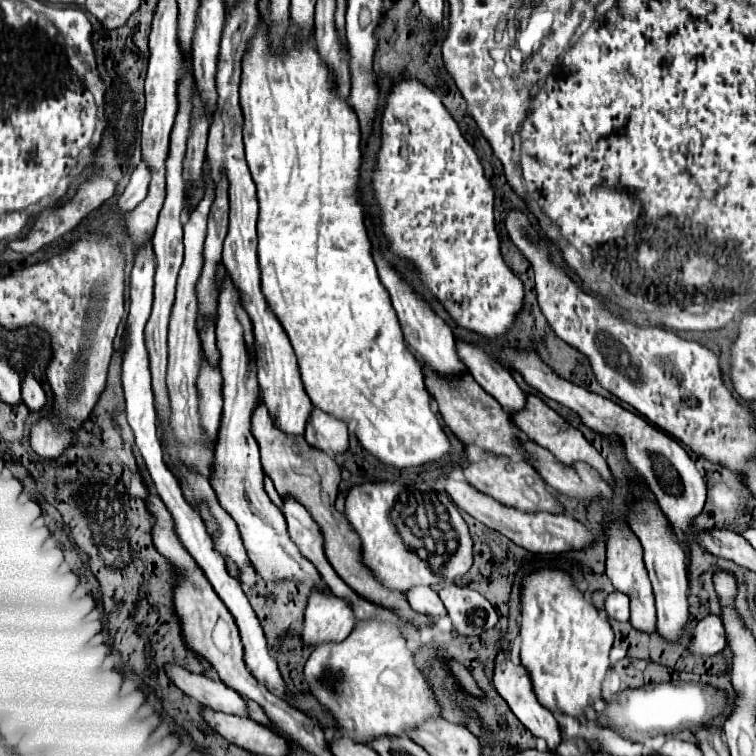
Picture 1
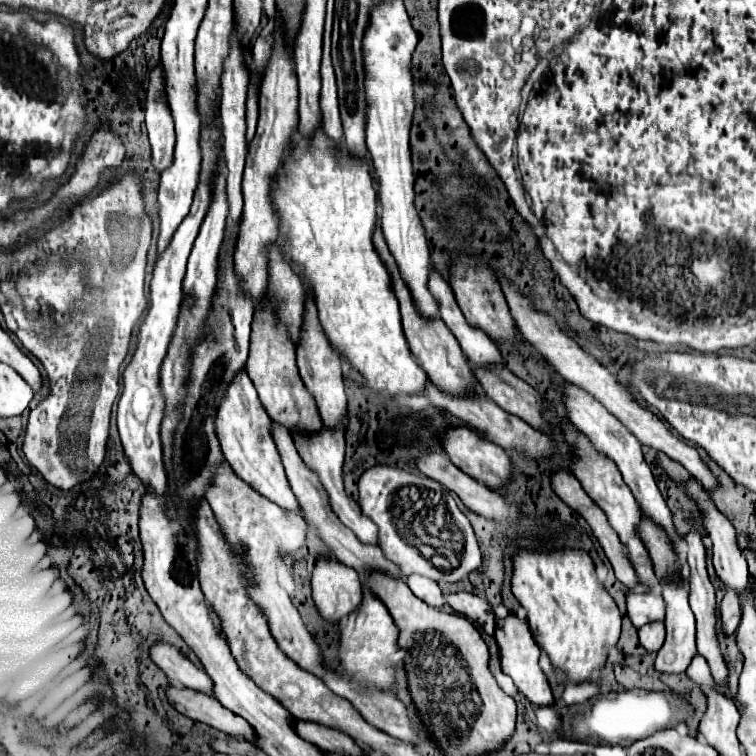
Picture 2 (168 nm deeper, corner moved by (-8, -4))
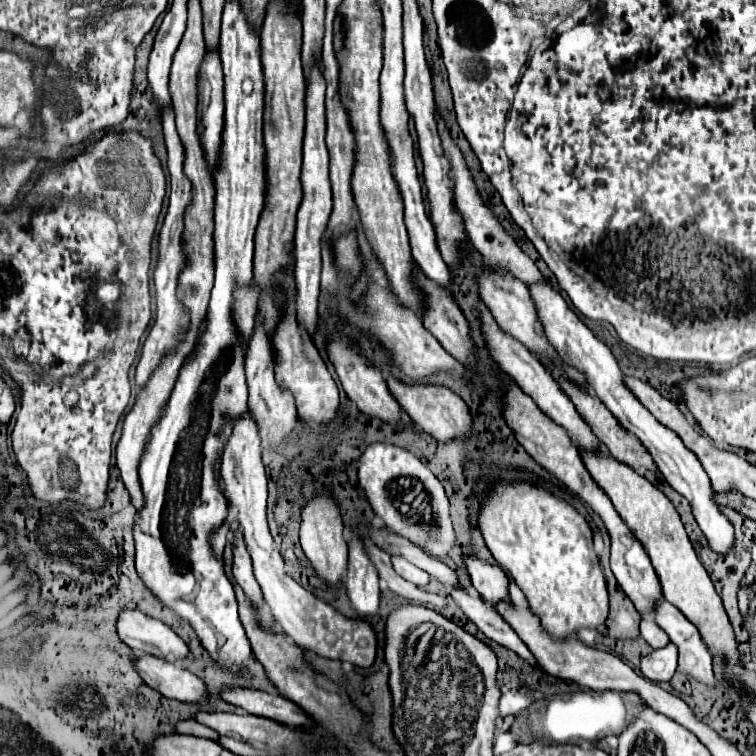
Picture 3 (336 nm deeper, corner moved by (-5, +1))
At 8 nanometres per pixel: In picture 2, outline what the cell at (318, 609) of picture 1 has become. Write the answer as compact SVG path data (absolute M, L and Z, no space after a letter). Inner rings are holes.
M319 555L311 573L313 599L325 621L337 623L361 605L363 589L355 569L341 565L333 555Z

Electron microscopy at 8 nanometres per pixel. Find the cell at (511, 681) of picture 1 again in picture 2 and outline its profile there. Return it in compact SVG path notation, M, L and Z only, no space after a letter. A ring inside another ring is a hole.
M511 611L505 617L495 617L495 639L501 647L503 673L515 681L519 693L523 697L527 697L533 705L539 705L539 707L553 705L553 695L551 695L549 683L547 683L547 679L539 667L539 647L531 635L527 623Z

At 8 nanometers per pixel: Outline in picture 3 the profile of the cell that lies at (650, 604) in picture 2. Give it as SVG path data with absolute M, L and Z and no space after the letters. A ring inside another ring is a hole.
M664 598L652 604L652 610L648 614L642 614L648 620L654 620L668 636L670 640L678 646L680 652L680 662L678 668L694 678L696 682L714 688L716 678L712 672L712 654L706 648L698 628L670 602Z

